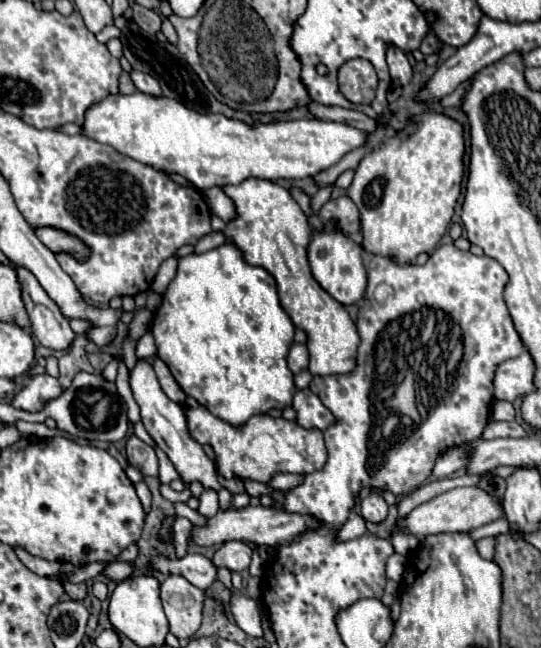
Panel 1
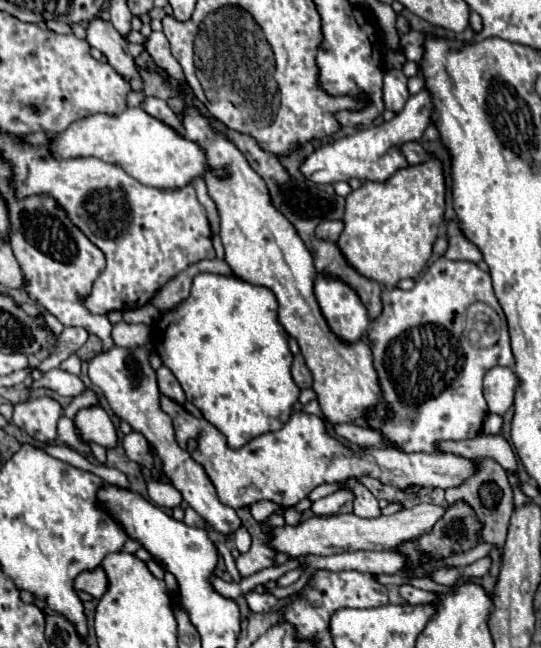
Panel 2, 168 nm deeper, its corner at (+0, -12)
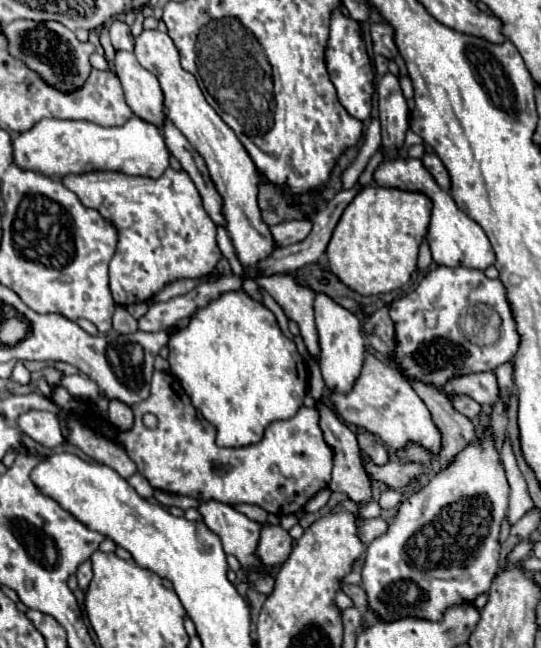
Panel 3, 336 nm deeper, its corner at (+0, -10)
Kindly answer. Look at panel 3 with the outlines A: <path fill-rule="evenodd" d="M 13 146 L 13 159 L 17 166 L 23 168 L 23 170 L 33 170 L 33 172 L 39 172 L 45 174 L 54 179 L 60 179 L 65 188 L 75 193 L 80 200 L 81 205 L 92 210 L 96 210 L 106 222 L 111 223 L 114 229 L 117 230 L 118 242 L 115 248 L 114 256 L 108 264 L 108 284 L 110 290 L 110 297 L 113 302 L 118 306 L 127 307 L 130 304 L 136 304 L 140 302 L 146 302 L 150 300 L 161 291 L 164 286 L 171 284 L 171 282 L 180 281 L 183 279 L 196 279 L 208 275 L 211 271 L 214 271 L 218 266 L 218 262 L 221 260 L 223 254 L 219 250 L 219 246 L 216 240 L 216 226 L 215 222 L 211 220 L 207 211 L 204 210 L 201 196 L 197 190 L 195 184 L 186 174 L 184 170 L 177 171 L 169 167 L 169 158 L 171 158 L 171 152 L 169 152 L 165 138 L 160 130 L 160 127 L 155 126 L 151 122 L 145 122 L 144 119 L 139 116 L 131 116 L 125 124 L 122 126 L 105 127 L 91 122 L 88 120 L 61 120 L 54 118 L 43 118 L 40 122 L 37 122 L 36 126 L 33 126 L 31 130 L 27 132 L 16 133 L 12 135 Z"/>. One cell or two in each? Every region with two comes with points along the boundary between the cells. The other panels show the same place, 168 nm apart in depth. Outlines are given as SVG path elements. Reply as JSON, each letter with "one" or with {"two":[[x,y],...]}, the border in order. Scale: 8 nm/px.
{"A":{"two":[[169,168],[155,178],[113,169],[90,169],[66,173],[60,179]]}}

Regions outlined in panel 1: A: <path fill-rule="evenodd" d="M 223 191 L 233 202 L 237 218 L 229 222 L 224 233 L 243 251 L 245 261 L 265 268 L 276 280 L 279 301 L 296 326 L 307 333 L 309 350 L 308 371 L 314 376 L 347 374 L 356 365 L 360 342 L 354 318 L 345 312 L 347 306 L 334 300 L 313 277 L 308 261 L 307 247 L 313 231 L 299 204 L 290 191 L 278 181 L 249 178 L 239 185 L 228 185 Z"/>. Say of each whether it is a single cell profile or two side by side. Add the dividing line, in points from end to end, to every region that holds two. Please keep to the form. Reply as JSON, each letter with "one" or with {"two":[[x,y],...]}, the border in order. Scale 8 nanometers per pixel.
{"A":"one"}

